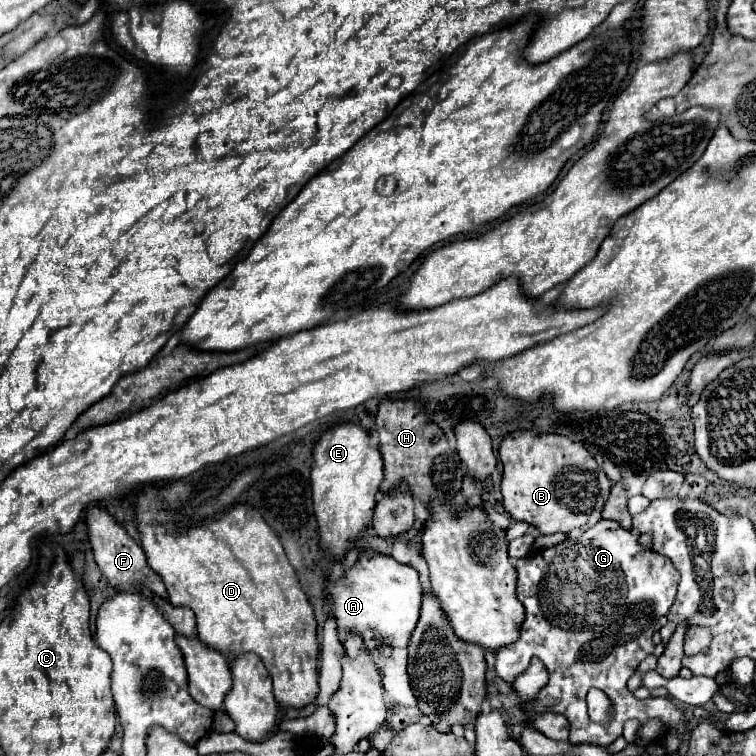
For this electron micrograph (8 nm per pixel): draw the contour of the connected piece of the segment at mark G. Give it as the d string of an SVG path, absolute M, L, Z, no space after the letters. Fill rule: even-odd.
M600 520L576 538L568 536L564 542L552 548L538 550L536 554L518 560L516 570L518 570L516 596L526 608L526 618L520 628L520 638L496 652L496 674L508 686L512 686L518 672L522 672L534 656L546 664L550 672L550 682L542 688L538 700L526 710L552 710L564 714L570 722L570 740L574 744L592 742L598 746L608 746L622 734L622 726L630 718L636 718L640 722L660 718L662 722L666 722L664 732L668 732L668 728L676 728L682 736L684 716L671 700L652 696L646 700L638 700L632 698L630 690L626 688L626 678L634 674L634 670L646 656L650 654L660 656L664 652L664 644L656 646L652 642L652 634L658 618L666 616L670 606L674 604L676 586L680 582L680 574L670 562L670 558L642 548L638 544L638 534L620 528L618 522ZM590 688L600 688L612 702L614 710L608 726L596 724L588 716L586 692Z

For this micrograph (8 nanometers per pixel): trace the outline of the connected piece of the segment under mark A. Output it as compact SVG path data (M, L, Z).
M362 552L356 564L344 570L342 578L326 582L326 598L332 602L330 616L338 624L338 638L342 644L348 634L364 636L364 632L370 630L374 638L382 638L382 646L404 648L418 622L422 586L418 582L418 572L412 566L400 564L388 554Z

